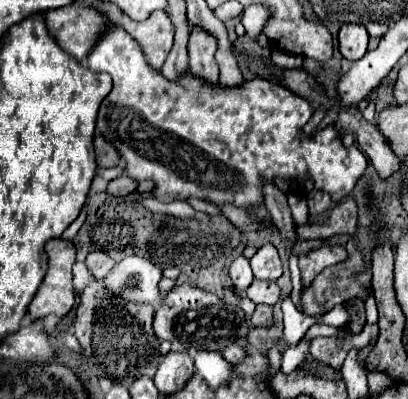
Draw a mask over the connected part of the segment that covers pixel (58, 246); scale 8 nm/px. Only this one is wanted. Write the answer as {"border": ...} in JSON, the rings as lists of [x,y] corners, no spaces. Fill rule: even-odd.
{"border":[[[50,239],[46,243],[48,253],[48,273],[28,307],[30,319],[46,317],[56,313],[64,317],[74,305],[74,289],[72,289],[72,265],[76,259],[76,247],[66,239]]]}

